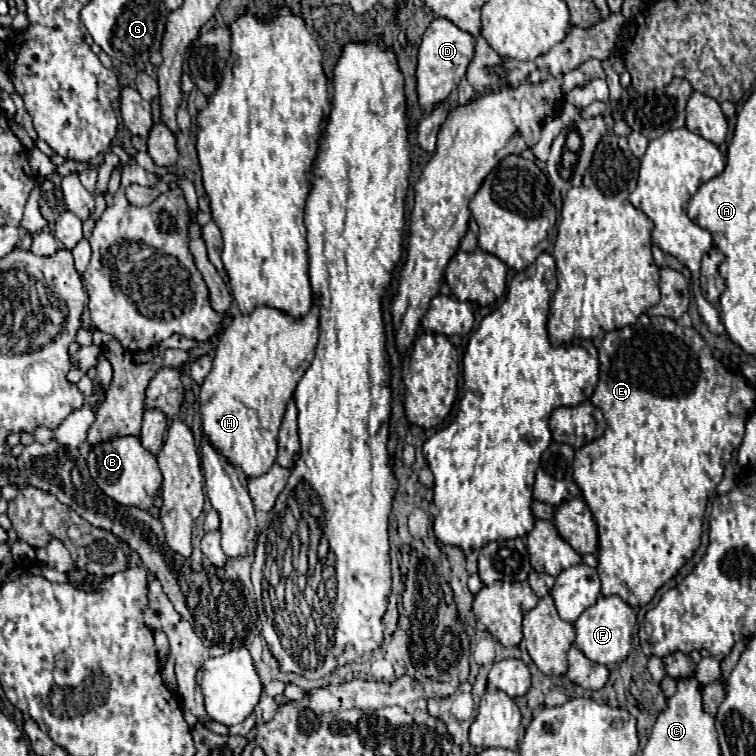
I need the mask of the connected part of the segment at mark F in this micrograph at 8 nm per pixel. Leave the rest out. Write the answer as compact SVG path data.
M600 596L600 600L596 600L596 604L588 610L584 610L580 614L580 618L574 622L576 628L576 648L580 648L580 652L602 666L612 666L612 664L620 664L626 660L630 648L632 648L632 632L636 626L636 614L634 610L618 596Z

